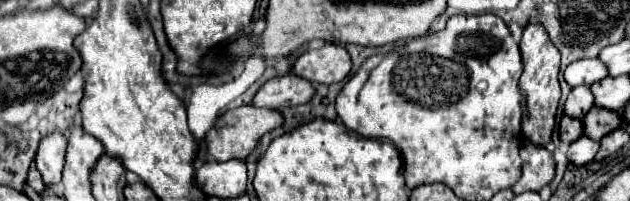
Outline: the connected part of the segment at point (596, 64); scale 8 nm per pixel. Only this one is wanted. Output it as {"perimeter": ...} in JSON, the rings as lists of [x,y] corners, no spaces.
{"perimeter":[[[583,59],[583,61],[575,61],[565,69],[565,81],[571,87],[577,85],[593,85],[595,81],[601,81],[603,77],[607,77],[607,67],[599,61],[599,59]]]}

